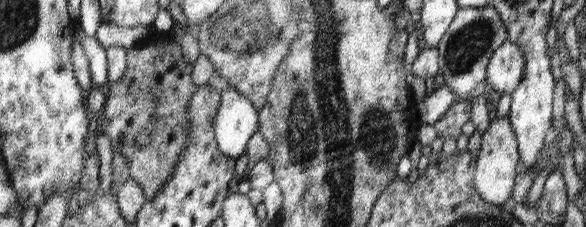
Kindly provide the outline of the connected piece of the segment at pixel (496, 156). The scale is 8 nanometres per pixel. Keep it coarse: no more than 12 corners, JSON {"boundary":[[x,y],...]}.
{"boundary":[[508,115],[482,133],[475,189],[487,203],[511,197],[521,167]]}

